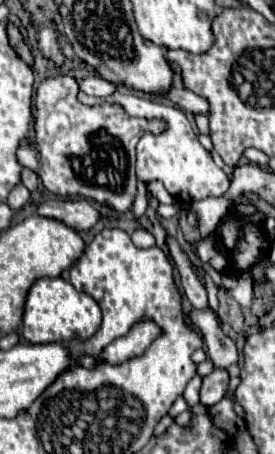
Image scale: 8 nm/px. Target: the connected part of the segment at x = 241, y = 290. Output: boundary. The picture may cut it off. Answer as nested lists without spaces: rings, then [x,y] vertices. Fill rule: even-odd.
[[[243,273],[241,277],[237,277],[237,281],[233,283],[231,289],[227,289],[235,295],[235,301],[245,309],[249,311],[251,303],[253,303],[253,277],[249,273]]]

